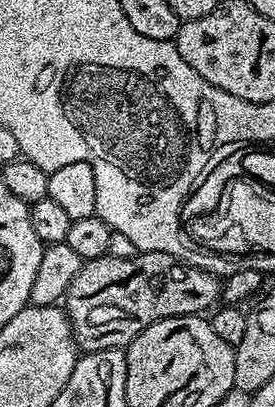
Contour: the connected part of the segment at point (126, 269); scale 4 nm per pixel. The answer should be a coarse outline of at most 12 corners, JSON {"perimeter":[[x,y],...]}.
{"perimeter":[[160,252],[86,261],[65,311],[80,353],[204,313],[218,277]]}

